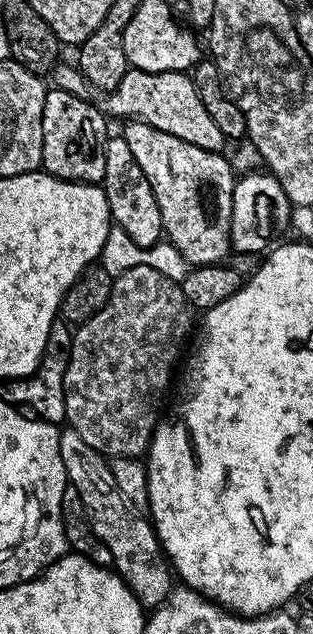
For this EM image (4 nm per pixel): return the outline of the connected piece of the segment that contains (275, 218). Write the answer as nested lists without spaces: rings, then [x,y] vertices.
[[[253,170],[241,175],[236,182],[235,190],[232,191],[233,203],[231,214],[231,244],[237,255],[256,256],[256,253],[263,253],[272,243],[275,234],[287,230],[291,225],[291,217],[294,211],[293,205],[286,198],[285,191],[276,177],[264,170]]]

